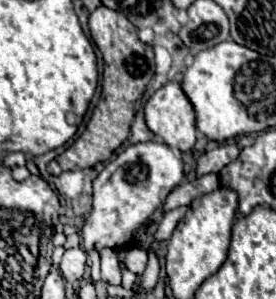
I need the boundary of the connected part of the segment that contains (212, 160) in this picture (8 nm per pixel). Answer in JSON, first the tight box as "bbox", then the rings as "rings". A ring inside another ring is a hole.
{"bbox":[195,143,239,177],"rings":[[[233,143],[219,145],[207,153],[203,153],[195,163],[195,175],[203,177],[207,173],[219,173],[227,163],[235,161],[239,155],[239,147]]]}

